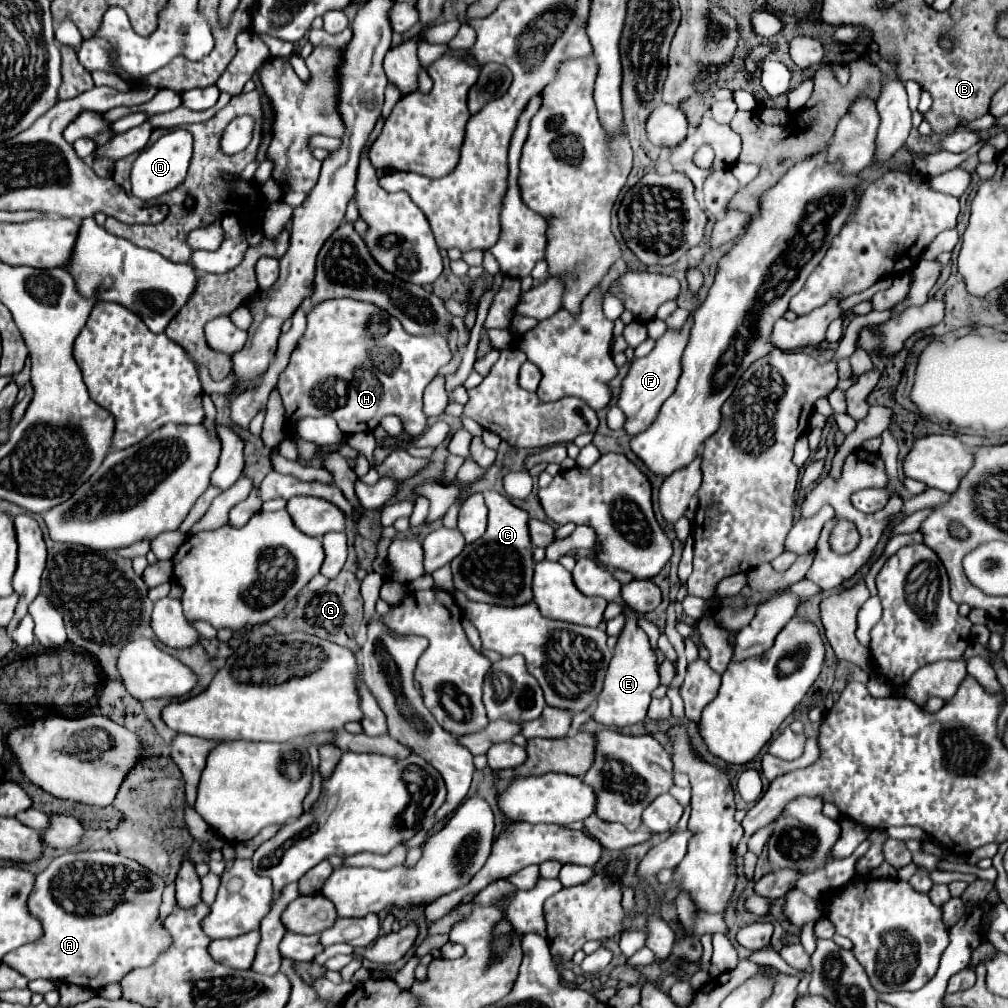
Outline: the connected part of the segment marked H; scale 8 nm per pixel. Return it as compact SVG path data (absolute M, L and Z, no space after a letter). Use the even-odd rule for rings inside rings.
M327 299L307 311L307 329L275 385L283 401L287 429L303 461L321 457L317 443L305 443L295 433L297 421L305 417L331 415L345 435L369 431L371 423L375 429L385 415L397 415L403 431L413 437L427 427L421 397L437 371L451 359L447 341L443 337L413 337L385 311L383 329L373 331L373 337L367 331L371 315L379 315L379 307L355 299ZM341 385L345 389L345 403L341 403Z

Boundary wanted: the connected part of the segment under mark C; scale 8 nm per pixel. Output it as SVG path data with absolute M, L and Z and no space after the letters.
M485 491L485 505L489 505L489 523L487 531L481 539L477 539L471 545L465 545L465 549L457 555L455 561L451 561L453 577L455 577L455 591L463 591L471 601L483 601L483 603L499 603L503 607L517 607L523 603L533 601L531 581L533 581L533 545L529 535L529 513L509 503L503 495L497 491Z

